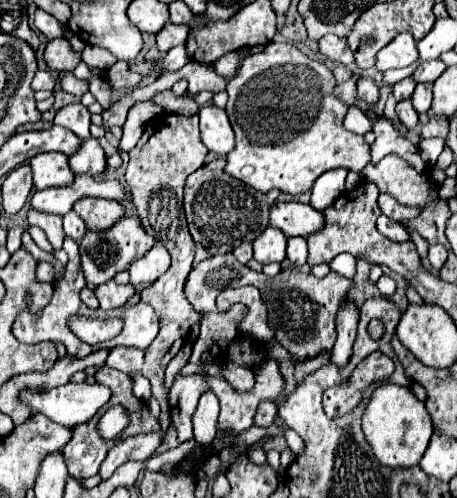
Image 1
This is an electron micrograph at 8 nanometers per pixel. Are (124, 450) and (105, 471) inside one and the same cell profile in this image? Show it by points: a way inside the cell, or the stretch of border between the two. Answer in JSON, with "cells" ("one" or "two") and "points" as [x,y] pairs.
{"cells":"one","points":[[112,457]]}

